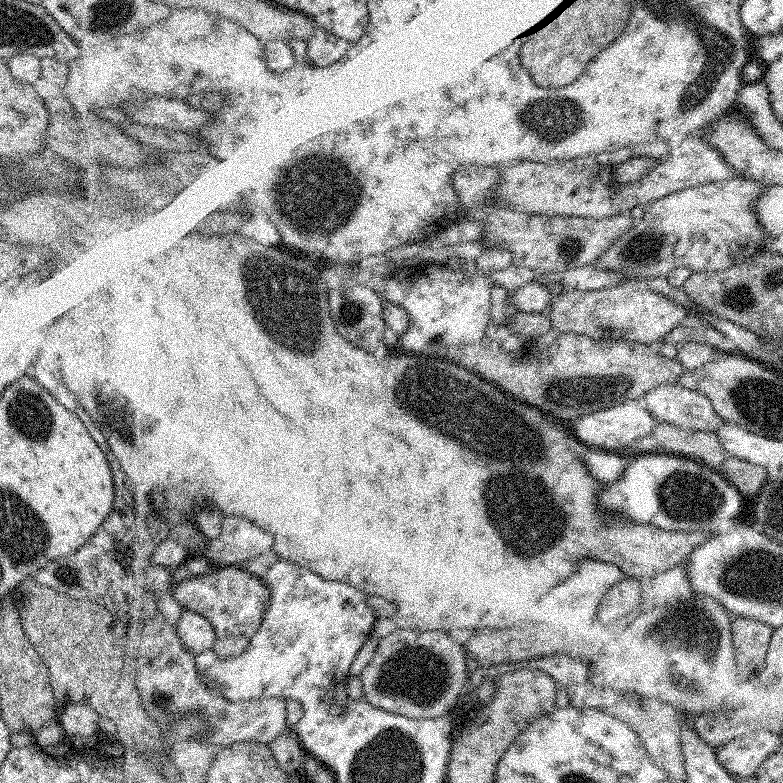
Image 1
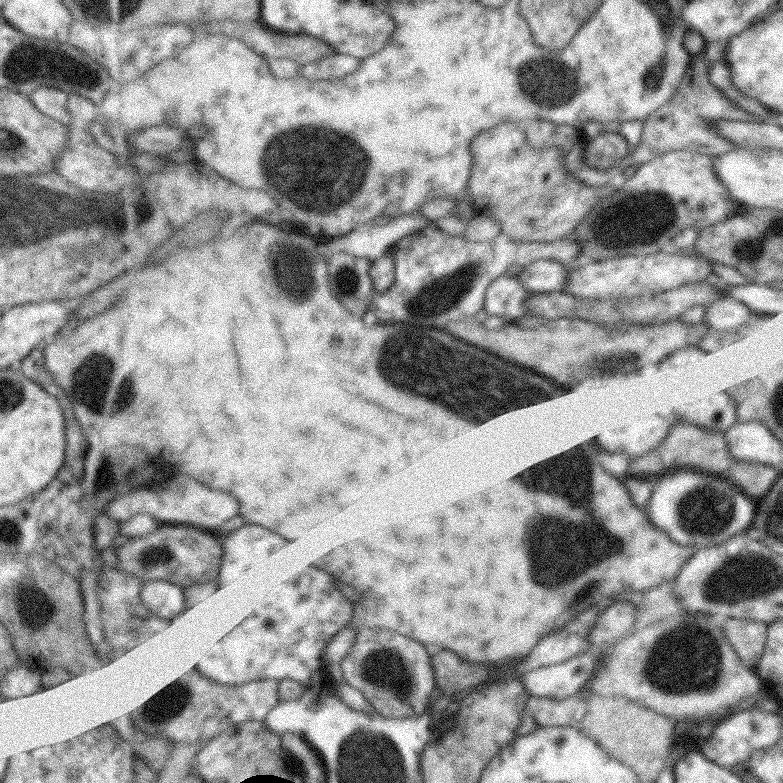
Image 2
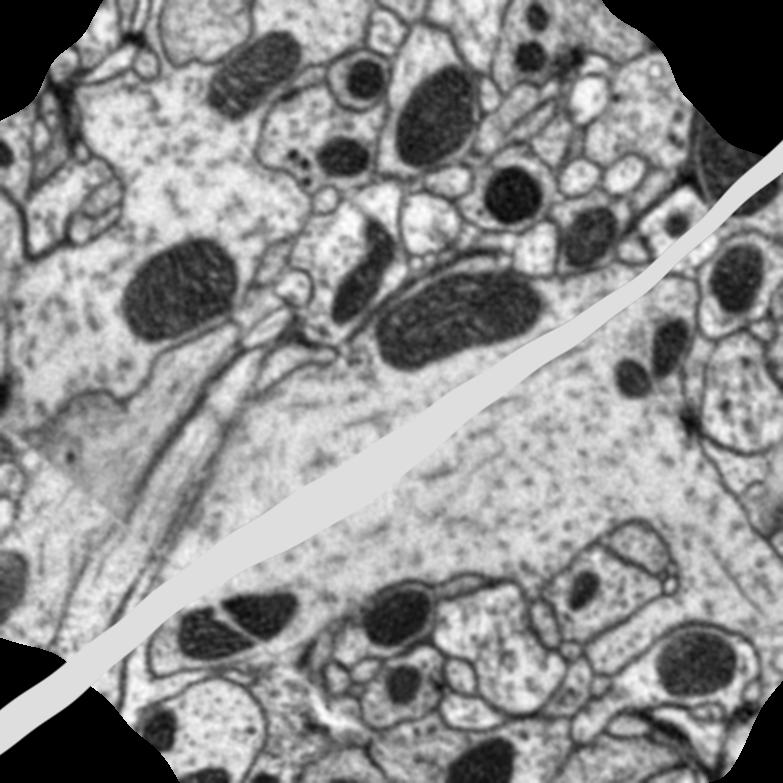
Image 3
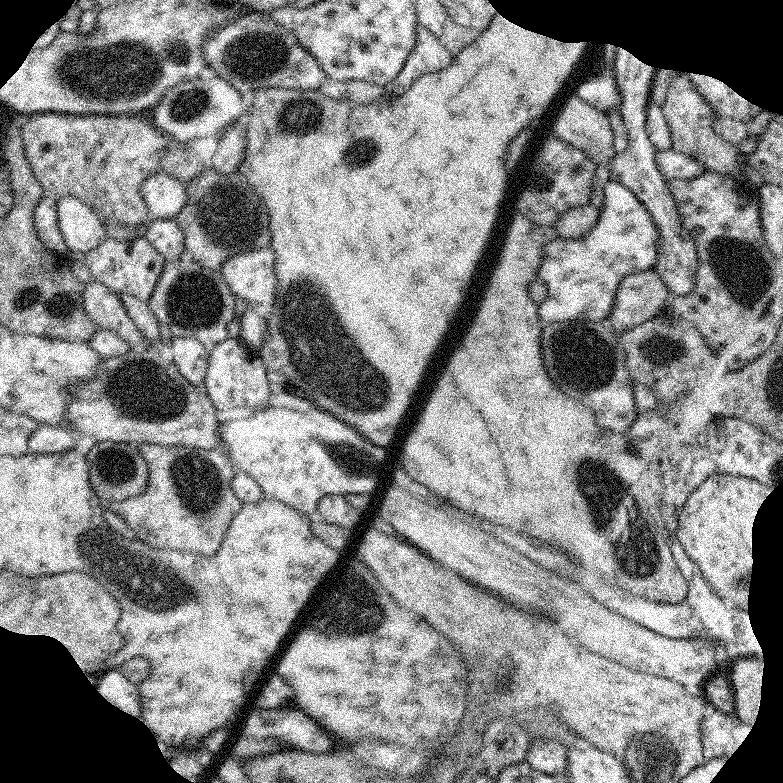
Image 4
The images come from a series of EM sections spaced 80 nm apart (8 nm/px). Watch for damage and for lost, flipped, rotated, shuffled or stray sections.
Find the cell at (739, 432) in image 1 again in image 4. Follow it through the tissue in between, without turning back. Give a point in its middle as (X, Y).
(162, 195)

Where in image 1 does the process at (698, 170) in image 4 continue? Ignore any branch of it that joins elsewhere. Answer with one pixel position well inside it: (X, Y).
(314, 633)

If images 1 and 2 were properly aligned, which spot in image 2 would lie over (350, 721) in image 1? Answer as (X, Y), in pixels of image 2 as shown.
(338, 705)

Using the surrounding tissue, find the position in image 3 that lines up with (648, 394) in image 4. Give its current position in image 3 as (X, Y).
(354, 672)

